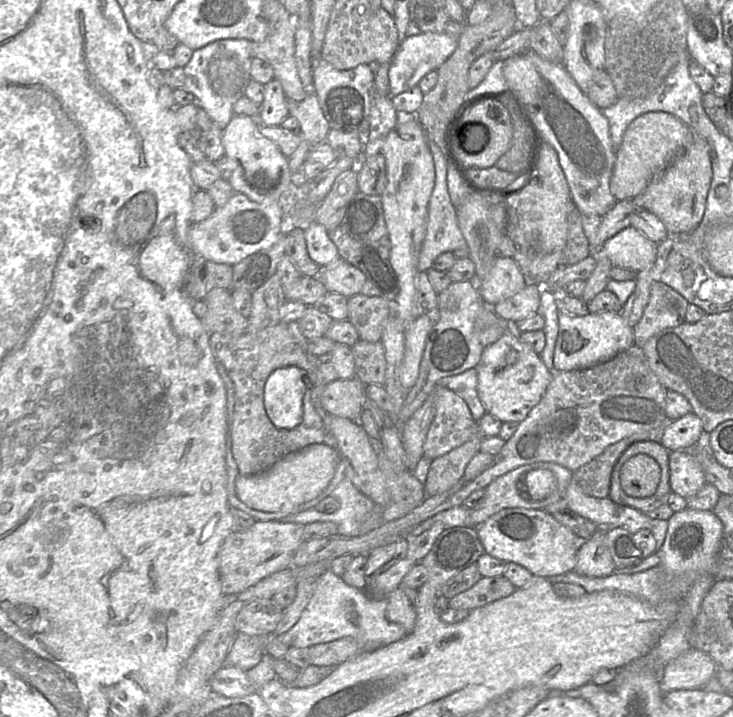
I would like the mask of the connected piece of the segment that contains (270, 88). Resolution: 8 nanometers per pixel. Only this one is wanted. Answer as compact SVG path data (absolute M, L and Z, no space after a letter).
M273 78L264 84L264 98L257 119L266 126L279 127L287 116L289 116L288 98L280 81Z

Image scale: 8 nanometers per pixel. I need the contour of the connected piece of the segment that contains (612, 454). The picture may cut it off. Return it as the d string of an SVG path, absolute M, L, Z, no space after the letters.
M666 419L661 425L648 431L633 434L608 446L600 455L589 463L573 471L572 482L582 491L595 498L606 498L609 495L610 480L614 465L624 451L638 441L659 441L664 430L672 420Z

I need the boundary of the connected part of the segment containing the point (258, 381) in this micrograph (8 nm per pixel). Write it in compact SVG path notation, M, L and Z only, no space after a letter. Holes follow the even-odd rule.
M297 322L278 323L258 332L246 331L240 335L220 332L210 334L213 355L225 367L235 387L235 404L233 416L228 421L228 435L240 474L262 473L287 454L324 442L324 411L318 406L321 387L324 386L311 382L318 358L308 352L307 344L308 339L300 333ZM288 366L296 366L306 372L307 389L303 398L302 422L293 429L282 429L276 427L266 413L264 388L273 371Z

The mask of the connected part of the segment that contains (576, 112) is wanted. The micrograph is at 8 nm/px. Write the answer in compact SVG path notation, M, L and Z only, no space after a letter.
M535 52L504 60L502 72L507 84L505 91L520 103L544 141L557 151L575 208L581 214L603 217L617 200L610 190L616 150L601 109L580 90L562 64L545 60Z

